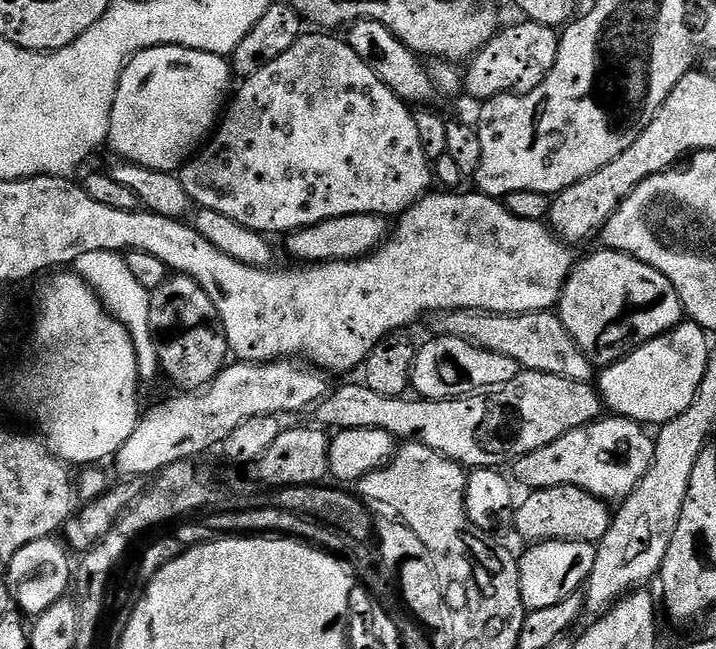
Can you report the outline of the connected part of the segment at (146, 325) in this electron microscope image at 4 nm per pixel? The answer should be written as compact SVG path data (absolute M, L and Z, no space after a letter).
M119 252L82 254L76 260L74 271L92 287L108 315L113 316L128 331L136 351L141 381L148 382L158 376L156 343L150 330L150 294L144 289L142 282L138 282L134 274L130 274L127 259Z

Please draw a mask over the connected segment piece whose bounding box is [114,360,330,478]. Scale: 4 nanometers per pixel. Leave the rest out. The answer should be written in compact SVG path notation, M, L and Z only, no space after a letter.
M274 360L270 364L249 364L232 362L221 370L214 379L195 394L181 395L181 400L173 402L170 408L152 408L143 413L136 424L134 434L126 438L124 445L116 451L114 465L124 478L140 478L136 476L155 477L157 472L176 464L179 460L195 461L196 456L208 452L212 447L223 445L225 438L237 426L242 426L250 418L259 416L287 417L287 412L300 412L303 408L311 409L321 403L329 395L329 377L315 366L301 366L292 360Z

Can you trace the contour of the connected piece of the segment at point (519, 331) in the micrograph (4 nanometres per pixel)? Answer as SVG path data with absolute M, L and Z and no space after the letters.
M555 311L527 312L517 316L507 316L497 312L441 312L435 317L436 332L441 336L462 338L479 348L494 354L506 354L514 358L521 369L542 374L554 374L558 378L570 378L570 382L592 384L594 367L586 354L575 344Z

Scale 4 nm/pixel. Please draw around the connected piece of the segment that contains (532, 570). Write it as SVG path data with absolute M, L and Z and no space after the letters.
M541 540L533 543L529 548L532 549L524 557L521 555L518 560L522 602L528 612L546 610L546 606L555 606L558 602L577 595L590 578L590 570L594 570L594 558L596 557L596 545L594 544L566 542L565 540Z

